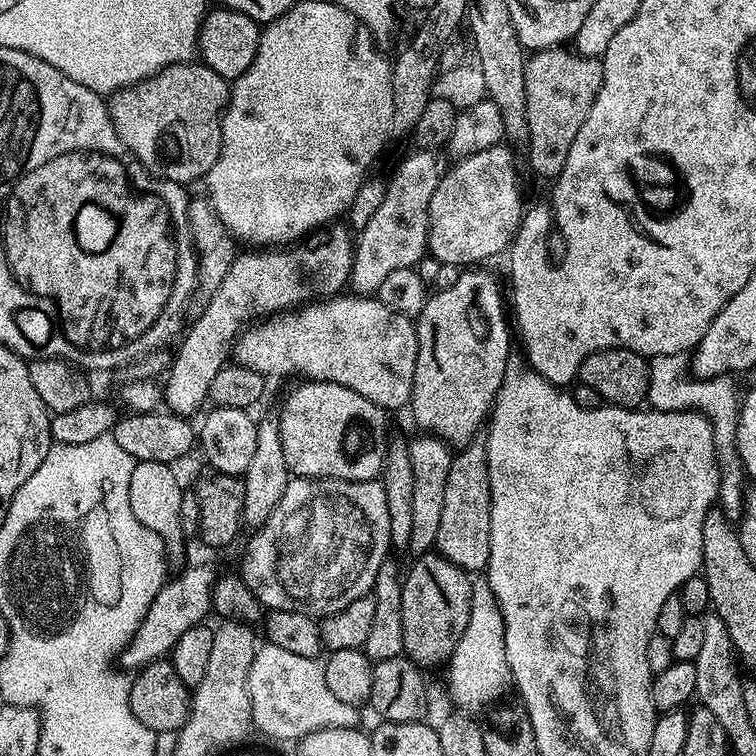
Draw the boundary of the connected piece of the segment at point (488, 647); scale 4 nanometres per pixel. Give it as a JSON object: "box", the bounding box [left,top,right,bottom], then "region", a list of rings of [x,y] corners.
{"box":[447,579,513,710],"region":[[[473,579],[470,622],[466,622],[466,630],[462,630],[462,638],[458,638],[458,646],[454,646],[454,654],[452,659],[447,661],[447,668],[448,692],[460,710],[487,709],[503,697],[500,695],[507,688],[513,687],[512,671],[506,662],[506,634],[502,610],[494,598],[494,590],[490,590],[487,579]]]}

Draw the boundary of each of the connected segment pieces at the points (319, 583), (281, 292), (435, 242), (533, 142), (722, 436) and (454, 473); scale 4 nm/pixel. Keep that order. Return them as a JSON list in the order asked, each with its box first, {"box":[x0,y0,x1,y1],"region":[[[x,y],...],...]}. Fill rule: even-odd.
[{"box":[238,478,392,618],"region":[[[307,478],[289,479],[286,486],[286,494],[282,494],[282,502],[274,506],[274,514],[266,518],[261,528],[251,533],[252,541],[244,548],[244,557],[240,560],[238,575],[246,587],[260,599],[265,609],[277,612],[278,610],[290,610],[301,612],[313,618],[333,616],[335,612],[346,610],[350,602],[369,595],[374,586],[374,578],[378,578],[378,566],[382,566],[384,560],[389,559],[392,539],[390,538],[390,514],[386,511],[386,490],[379,479],[375,480],[309,480]]]},{"box":[162,227,354,418],"region":[[[336,227],[318,228],[304,239],[287,246],[268,246],[263,250],[244,250],[248,252],[241,251],[237,255],[230,270],[226,270],[226,274],[219,277],[217,284],[220,285],[213,290],[212,297],[209,298],[208,305],[204,308],[204,313],[193,324],[191,321],[187,325],[186,331],[179,341],[180,349],[177,350],[176,357],[170,360],[170,367],[166,372],[168,381],[163,381],[162,384],[162,400],[167,411],[174,416],[192,418],[195,417],[196,411],[199,413],[205,407],[203,404],[206,404],[208,400],[210,382],[214,382],[214,374],[218,374],[218,370],[224,368],[230,356],[230,349],[235,345],[240,333],[257,318],[267,318],[285,310],[295,310],[317,298],[331,298],[345,291],[352,274],[354,236],[347,227]]]},{"box":[428,143,526,266],"region":[[[498,143],[489,149],[457,159],[453,168],[441,175],[438,190],[434,190],[434,198],[430,198],[428,211],[428,252],[441,266],[480,266],[485,263],[483,260],[499,252],[501,255],[512,243],[526,201],[520,197],[520,172],[516,169],[516,160],[511,150],[504,147],[503,143]]]},{"box":[526,46,604,182],"region":[[[564,46],[541,48],[527,57],[526,70],[526,122],[528,123],[528,164],[548,182],[555,181],[566,166],[566,154],[594,98],[602,86],[604,65],[597,57],[579,56]]]},{"box":[647,353,746,522],"region":[[[685,353],[666,354],[665,356],[653,356],[650,360],[650,371],[648,373],[647,403],[658,412],[679,412],[681,410],[696,410],[700,405],[700,387],[704,388],[704,405],[702,411],[712,423],[714,430],[714,450],[718,457],[718,470],[720,471],[720,494],[718,497],[719,511],[723,512],[726,519],[733,522],[739,521],[744,512],[744,494],[746,491],[746,473],[742,466],[742,458],[738,454],[738,442],[736,431],[738,430],[738,418],[740,417],[740,400],[738,392],[736,396],[736,384],[731,375],[714,376],[709,380],[701,381],[692,375],[690,371],[690,360]]]},{"box":[435,439,490,574],"region":[[[483,439],[470,441],[453,455],[450,475],[446,477],[446,499],[442,506],[442,522],[438,525],[435,551],[454,566],[469,574],[487,569],[490,558],[490,482]]]}]

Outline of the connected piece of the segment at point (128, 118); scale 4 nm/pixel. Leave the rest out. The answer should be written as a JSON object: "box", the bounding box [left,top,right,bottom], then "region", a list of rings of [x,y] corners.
{"box":[110,62,229,186],"region":[[[203,62],[171,64],[157,76],[141,80],[133,87],[122,88],[115,93],[110,100],[112,121],[122,142],[126,142],[136,160],[142,162],[142,166],[153,176],[188,186],[191,180],[203,181],[207,177],[210,166],[214,166],[220,153],[220,124],[228,106],[229,91],[229,81],[214,74],[214,70],[207,68]]]}

